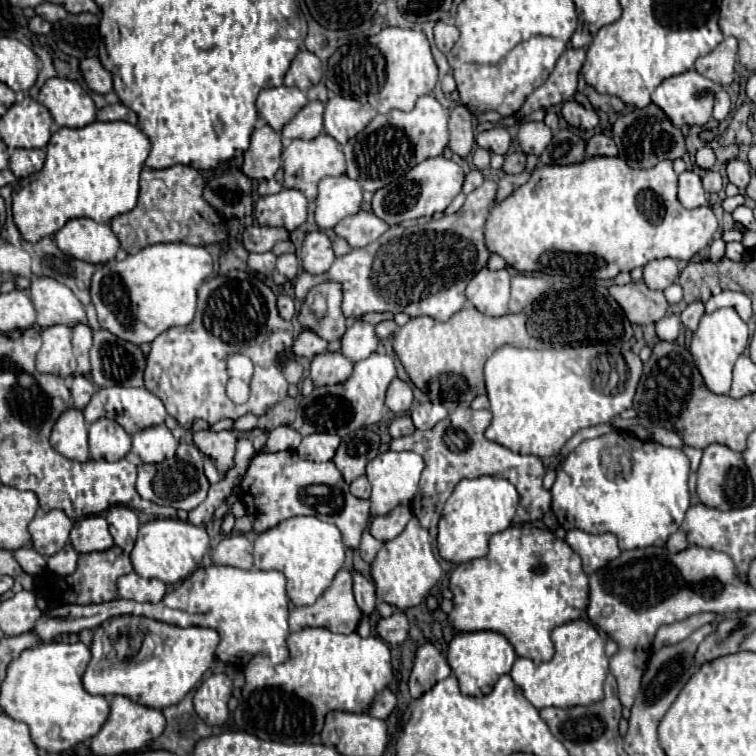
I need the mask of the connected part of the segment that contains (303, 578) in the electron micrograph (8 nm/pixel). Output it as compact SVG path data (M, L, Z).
M290 517L280 525L260 533L254 541L254 567L276 569L286 575L286 593L290 601L300 605L312 605L324 589L332 583L332 577L342 569L346 547L336 525L324 523L316 517Z

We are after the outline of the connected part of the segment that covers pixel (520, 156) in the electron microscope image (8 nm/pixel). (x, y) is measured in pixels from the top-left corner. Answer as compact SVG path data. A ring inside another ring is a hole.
M508 153L502 165L504 173L522 173L526 165L526 155L524 153Z

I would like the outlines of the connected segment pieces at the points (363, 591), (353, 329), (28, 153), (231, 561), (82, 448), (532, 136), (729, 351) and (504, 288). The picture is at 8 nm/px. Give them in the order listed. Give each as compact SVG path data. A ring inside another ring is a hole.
M358 571L352 573L352 581L354 581L354 597L356 597L356 603L358 603L360 611L366 613L366 615L372 615L372 611L376 607L376 589L374 589L374 583L368 581Z
M356 319L354 325L350 325L342 337L342 355L352 359L354 363L372 355L376 347L378 347L378 337L374 325L362 319Z
M16 149L10 155L10 171L16 177L28 177L44 165L44 149Z
M242 533L224 537L212 551L212 563L230 565L238 569L250 569L252 567L252 541Z
M66 409L52 429L50 443L60 455L72 461L88 461L88 427L82 411Z
M526 121L518 129L518 143L520 143L524 153L540 155L548 147L550 141L552 141L552 131L544 123Z
M718 309L710 315L704 315L700 319L700 327L694 331L692 343L690 343L690 353L694 357L694 363L706 383L706 387L716 393L728 393L732 385L732 367L736 359L746 351L748 347L748 327L746 323L738 317L734 309Z
M482 269L466 287L468 301L480 309L480 313L490 317L502 317L510 313L510 271L490 271Z

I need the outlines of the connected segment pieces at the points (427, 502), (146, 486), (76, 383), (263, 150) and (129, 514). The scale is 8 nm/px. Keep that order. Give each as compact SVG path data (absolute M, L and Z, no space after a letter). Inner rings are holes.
M456 407L446 419L436 423L432 429L414 431L412 435L392 439L390 449L414 451L414 453L420 453L426 461L426 469L420 479L418 499L412 501L412 513L416 515L420 525L424 525L426 529L434 529L438 525L444 501L452 495L458 481L474 479L474 477L482 477L482 475L492 475L492 477L510 481L516 487L518 495L522 497L512 525L534 523L534 521L542 519L544 513L550 511L552 495L542 485L542 479L546 473L542 459L536 455L512 453L510 449L506 449L494 441L488 441L484 437L484 431L490 425L490 421L492 421L492 413L486 409L474 411L470 407Z
M180 443L172 463L168 463L168 465L166 463L138 465L136 491L140 493L142 499L154 501L156 505L166 505L166 507L184 509L184 511L194 509L196 505L200 505L206 499L206 493L208 493L208 479L202 471L202 453L198 451L196 445ZM166 487L168 487L168 491L166 491Z
M74 375L72 379L72 387L70 387L70 393L72 393L72 405L76 409L84 409L94 393L94 385L84 377L84 375Z
M260 125L250 135L250 147L244 153L242 173L250 179L272 179L280 169L282 141L270 125Z
M116 505L112 509L108 509L106 513L106 521L110 525L110 533L114 537L114 543L118 547L122 547L126 553L132 551L136 535L138 535L138 515L124 505Z

